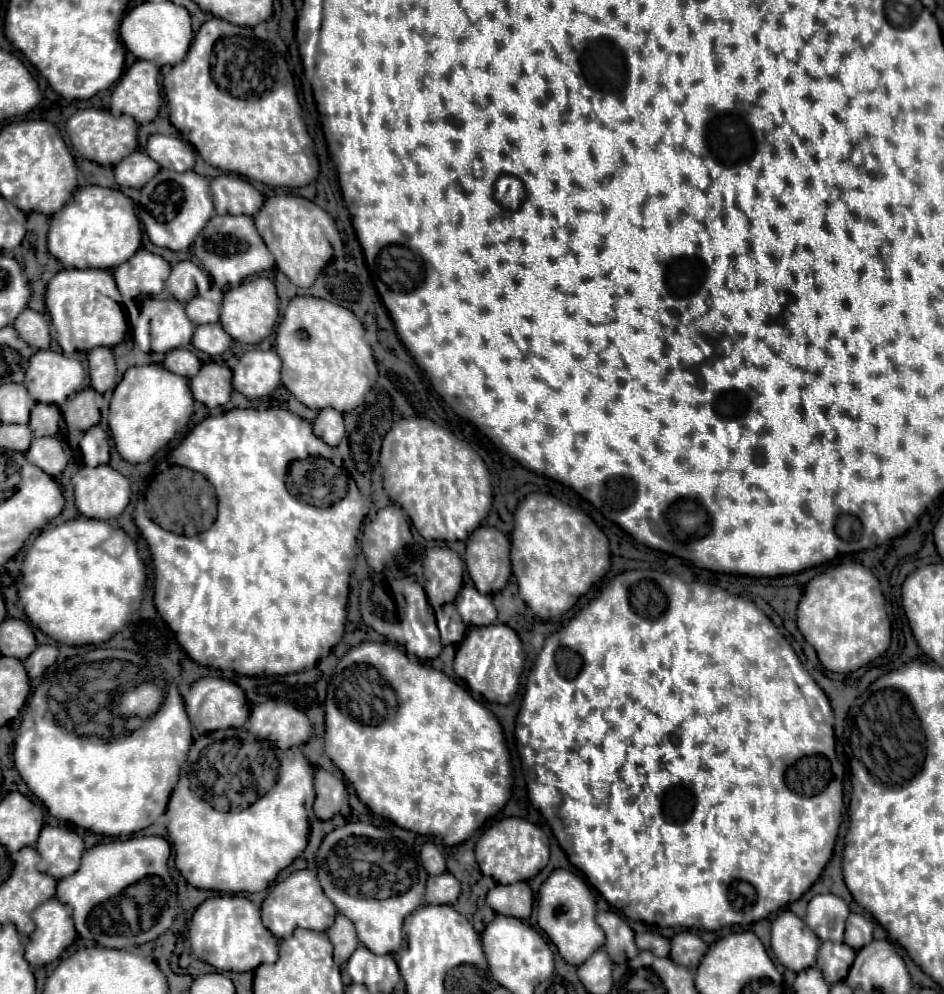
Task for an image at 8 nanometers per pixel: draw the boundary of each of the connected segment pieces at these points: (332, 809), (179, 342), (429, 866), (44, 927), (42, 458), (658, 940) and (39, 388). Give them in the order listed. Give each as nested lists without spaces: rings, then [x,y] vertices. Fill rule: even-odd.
[[[321,768],[315,772],[315,792],[317,798],[313,810],[319,820],[331,820],[347,802],[347,790],[343,780]]]
[[[163,300],[161,310],[151,316],[151,350],[169,352],[185,348],[193,338],[193,322],[185,316],[185,304],[177,300]]]
[[[433,842],[423,844],[423,848],[421,848],[421,862],[423,862],[425,870],[427,870],[431,876],[437,876],[437,874],[443,874],[443,872],[445,872],[445,858],[443,854],[437,850],[437,846],[435,846]]]
[[[57,898],[43,902],[33,912],[33,922],[37,928],[25,946],[25,958],[31,966],[51,964],[77,936],[69,906],[57,902]]]
[[[35,438],[31,442],[31,448],[25,452],[29,462],[45,470],[49,476],[59,476],[63,468],[67,466],[67,456],[63,452],[61,438]]]
[[[645,932],[645,934],[639,934],[635,938],[639,950],[649,950],[657,956],[669,956],[669,940],[663,938],[661,934],[655,934],[655,932]]]
[[[37,350],[29,358],[25,386],[35,402],[59,406],[81,388],[83,378],[85,370],[79,360],[53,350]]]

